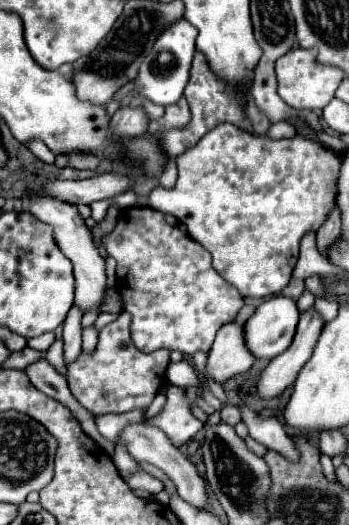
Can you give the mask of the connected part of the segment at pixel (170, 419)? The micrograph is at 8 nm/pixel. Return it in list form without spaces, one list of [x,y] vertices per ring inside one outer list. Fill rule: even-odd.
[[[169,386],[167,402],[165,402],[163,410],[159,414],[155,414],[153,418],[145,420],[149,426],[161,428],[167,434],[167,438],[171,440],[171,444],[177,448],[187,444],[189,440],[193,440],[195,434],[205,426],[201,420],[197,420],[191,414],[191,408],[189,408],[189,404],[185,404],[181,394],[183,394],[181,388]]]

